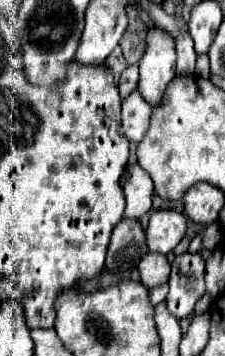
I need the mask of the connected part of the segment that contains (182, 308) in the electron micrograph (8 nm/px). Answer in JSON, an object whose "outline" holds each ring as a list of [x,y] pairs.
{"outline":[[[182,253],[172,261],[170,291],[166,297],[168,311],[184,319],[194,311],[196,301],[204,295],[204,257],[200,253]]]}

